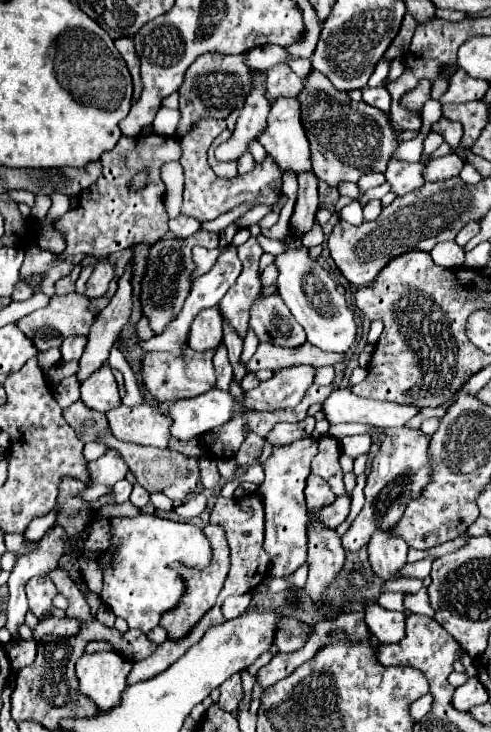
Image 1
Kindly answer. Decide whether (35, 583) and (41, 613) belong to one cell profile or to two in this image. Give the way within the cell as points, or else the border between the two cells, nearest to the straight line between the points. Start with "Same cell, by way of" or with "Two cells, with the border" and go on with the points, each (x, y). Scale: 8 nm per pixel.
Same cell, by way of (39, 598)

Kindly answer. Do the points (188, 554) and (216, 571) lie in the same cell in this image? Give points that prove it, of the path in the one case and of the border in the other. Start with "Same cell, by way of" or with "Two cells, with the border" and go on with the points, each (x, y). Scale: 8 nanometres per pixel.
Two cells, with the border (186, 585), (185, 577), (176, 568), (177, 564), (184, 564), (188, 569), (202, 570), (212, 562), (213, 549), (210, 540), (203, 531)

